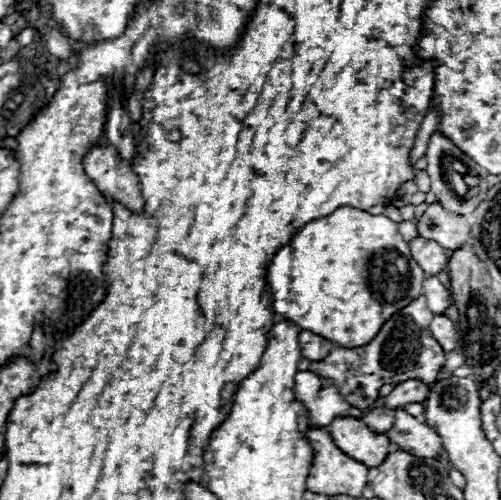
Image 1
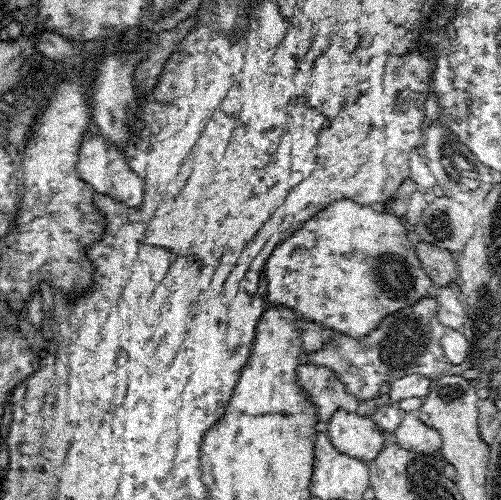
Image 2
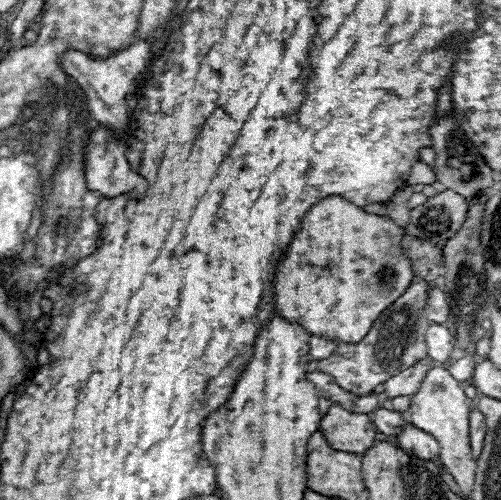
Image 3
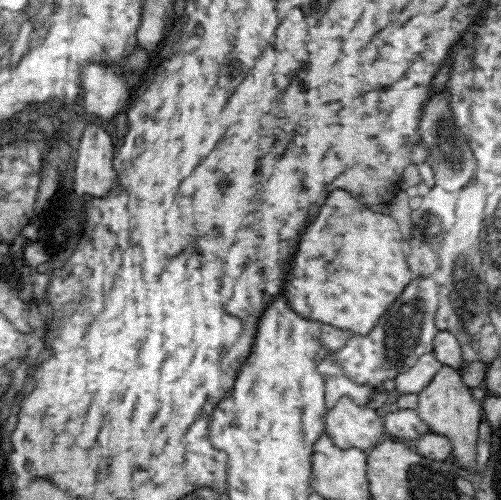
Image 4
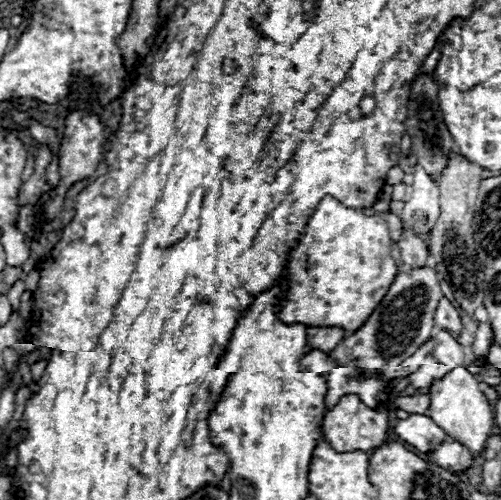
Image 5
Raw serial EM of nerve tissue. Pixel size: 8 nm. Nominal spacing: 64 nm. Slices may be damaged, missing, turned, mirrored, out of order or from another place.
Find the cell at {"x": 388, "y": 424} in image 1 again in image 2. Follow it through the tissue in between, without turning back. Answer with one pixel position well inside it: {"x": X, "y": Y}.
{"x": 387, "y": 418}

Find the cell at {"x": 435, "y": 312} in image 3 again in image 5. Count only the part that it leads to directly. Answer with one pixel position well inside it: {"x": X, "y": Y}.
{"x": 446, "y": 313}

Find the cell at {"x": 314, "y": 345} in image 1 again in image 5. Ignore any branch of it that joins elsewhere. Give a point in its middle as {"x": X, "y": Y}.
{"x": 325, "y": 339}

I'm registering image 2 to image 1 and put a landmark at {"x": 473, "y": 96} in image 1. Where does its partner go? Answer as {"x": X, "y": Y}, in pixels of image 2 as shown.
{"x": 470, "y": 94}

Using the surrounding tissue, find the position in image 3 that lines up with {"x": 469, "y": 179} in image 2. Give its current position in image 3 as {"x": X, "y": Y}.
{"x": 475, "y": 182}

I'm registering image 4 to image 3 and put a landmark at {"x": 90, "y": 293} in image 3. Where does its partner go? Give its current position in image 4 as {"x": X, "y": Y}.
{"x": 91, "y": 289}

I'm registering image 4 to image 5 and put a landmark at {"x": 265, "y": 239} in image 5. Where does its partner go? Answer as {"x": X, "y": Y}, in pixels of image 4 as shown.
{"x": 273, "y": 238}

